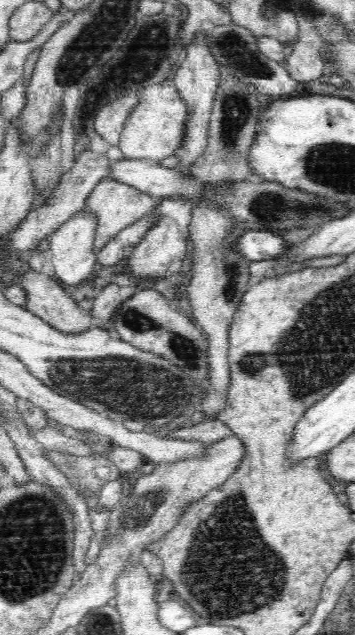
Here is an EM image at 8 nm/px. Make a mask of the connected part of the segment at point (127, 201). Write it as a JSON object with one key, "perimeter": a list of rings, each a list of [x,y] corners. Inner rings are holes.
{"perimeter":[[[105,177],[95,186],[84,203],[84,207],[94,215],[97,222],[93,252],[101,250],[119,231],[125,230],[131,223],[139,221],[143,215],[153,209],[153,199],[149,194],[139,191],[136,187],[125,185],[116,179]]]}

